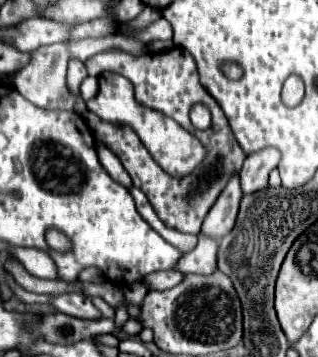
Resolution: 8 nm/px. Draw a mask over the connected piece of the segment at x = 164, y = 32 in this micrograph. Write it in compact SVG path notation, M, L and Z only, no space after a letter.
M161 17L161 19L155 21L153 25L149 25L145 31L141 31L141 33L131 33L131 37L141 39L143 43L149 43L149 39L163 39L163 41L167 41L167 39L173 39L173 29L171 29L169 21Z

